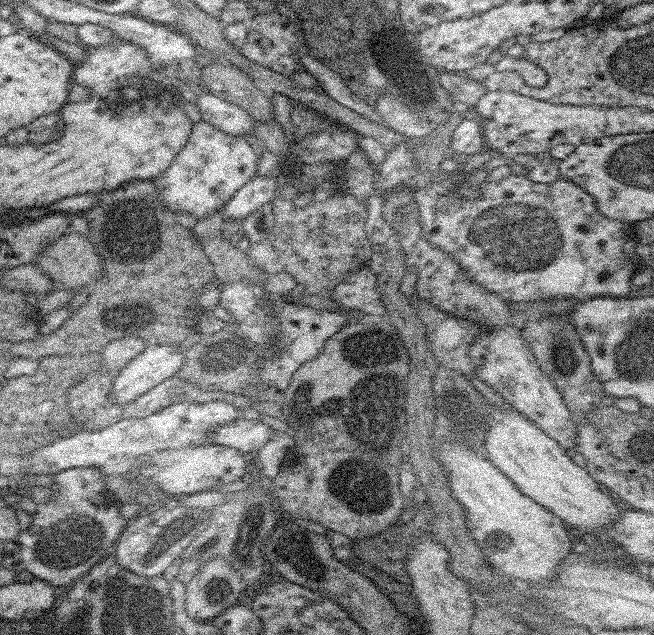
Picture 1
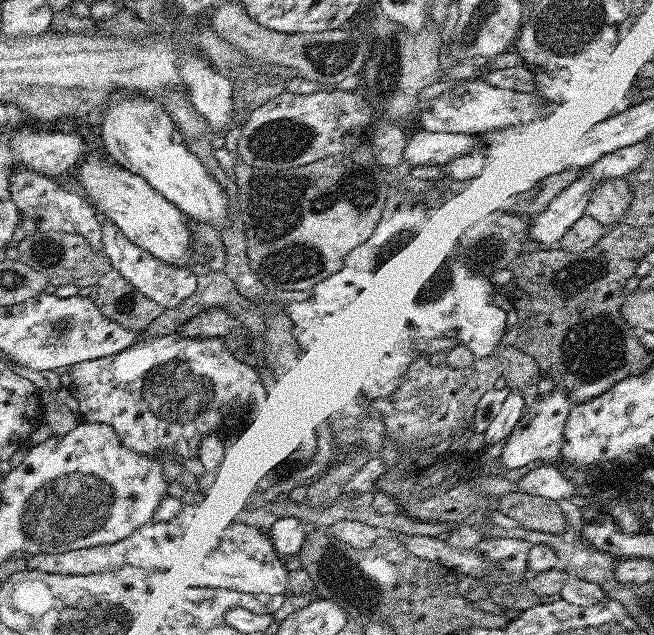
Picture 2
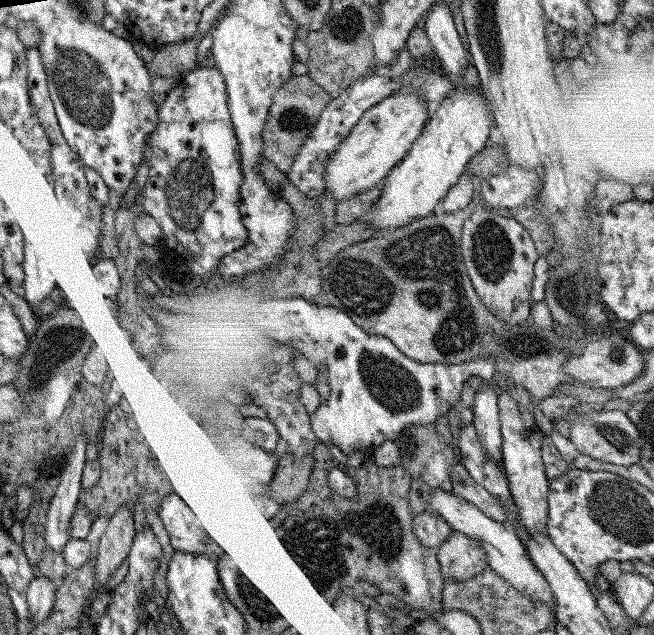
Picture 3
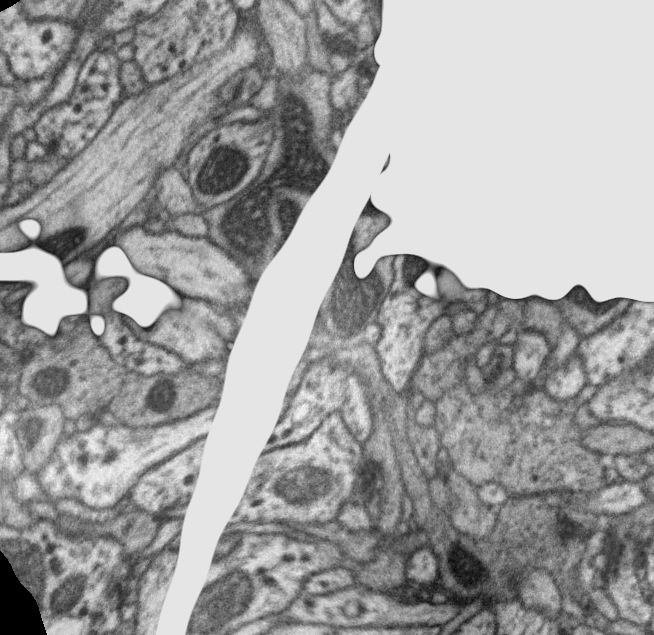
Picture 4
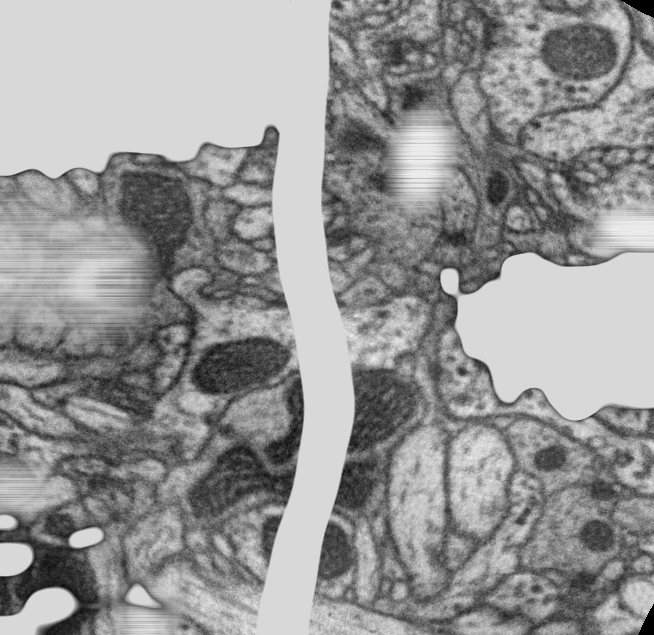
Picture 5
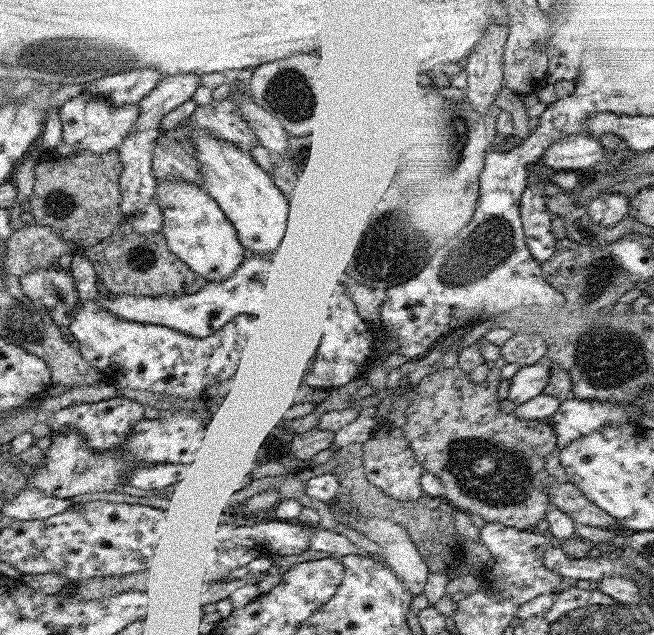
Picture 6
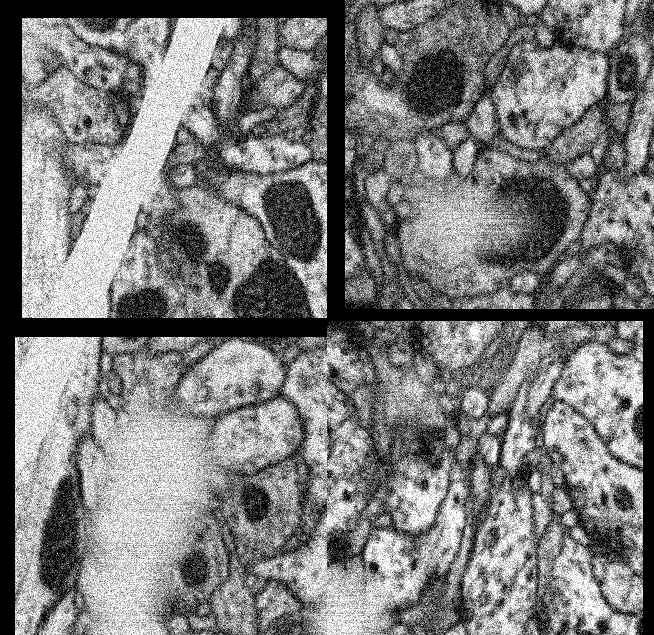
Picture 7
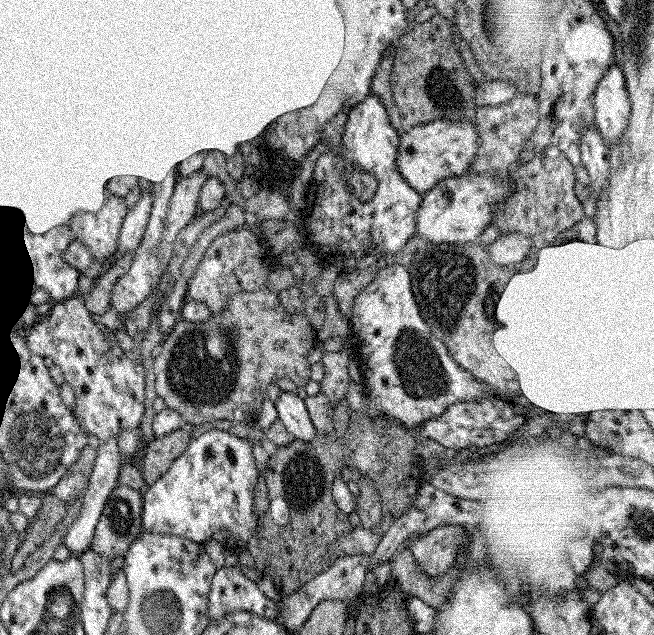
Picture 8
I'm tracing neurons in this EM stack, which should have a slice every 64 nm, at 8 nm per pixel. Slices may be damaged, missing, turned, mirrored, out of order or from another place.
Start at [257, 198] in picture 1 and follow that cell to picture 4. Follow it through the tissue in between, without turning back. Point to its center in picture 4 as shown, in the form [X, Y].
[531, 349]

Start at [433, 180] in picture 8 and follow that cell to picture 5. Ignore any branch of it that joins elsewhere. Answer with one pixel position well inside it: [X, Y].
[478, 465]

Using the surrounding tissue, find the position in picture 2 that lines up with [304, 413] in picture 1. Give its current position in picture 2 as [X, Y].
[354, 191]

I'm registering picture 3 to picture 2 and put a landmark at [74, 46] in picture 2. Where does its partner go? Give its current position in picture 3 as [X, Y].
[533, 48]

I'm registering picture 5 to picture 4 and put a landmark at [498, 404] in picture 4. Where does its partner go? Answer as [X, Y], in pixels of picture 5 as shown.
[376, 210]

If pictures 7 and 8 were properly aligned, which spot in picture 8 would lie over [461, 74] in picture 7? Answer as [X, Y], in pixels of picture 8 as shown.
[285, 495]

